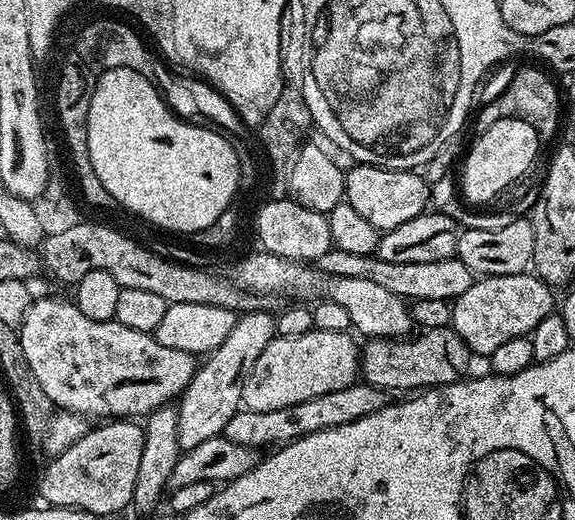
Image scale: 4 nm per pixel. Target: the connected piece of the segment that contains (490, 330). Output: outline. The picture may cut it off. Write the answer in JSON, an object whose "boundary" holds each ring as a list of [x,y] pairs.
{"boundary":[[[530,271],[484,276],[476,279],[475,284],[451,304],[450,327],[463,339],[465,346],[469,346],[472,354],[487,358],[497,346],[509,342],[509,338],[530,334],[541,318],[552,315],[557,308],[557,296],[555,300],[554,295],[551,285]]]}

